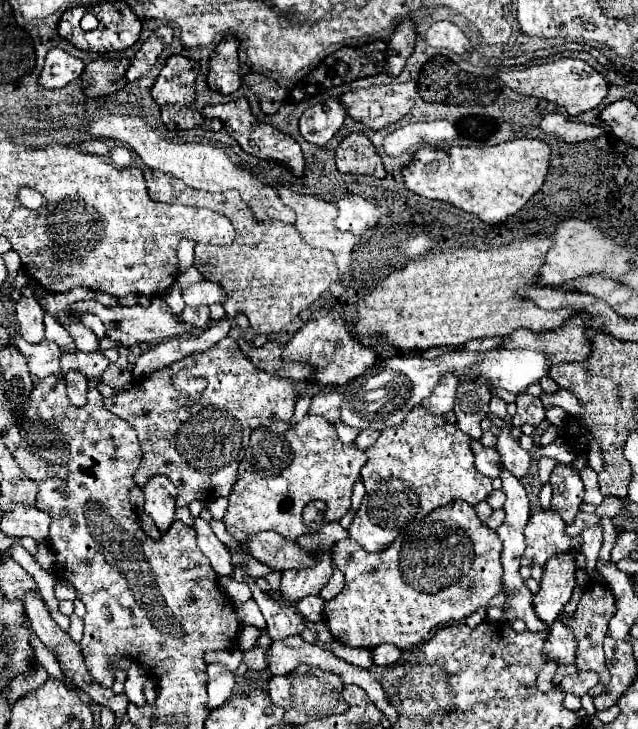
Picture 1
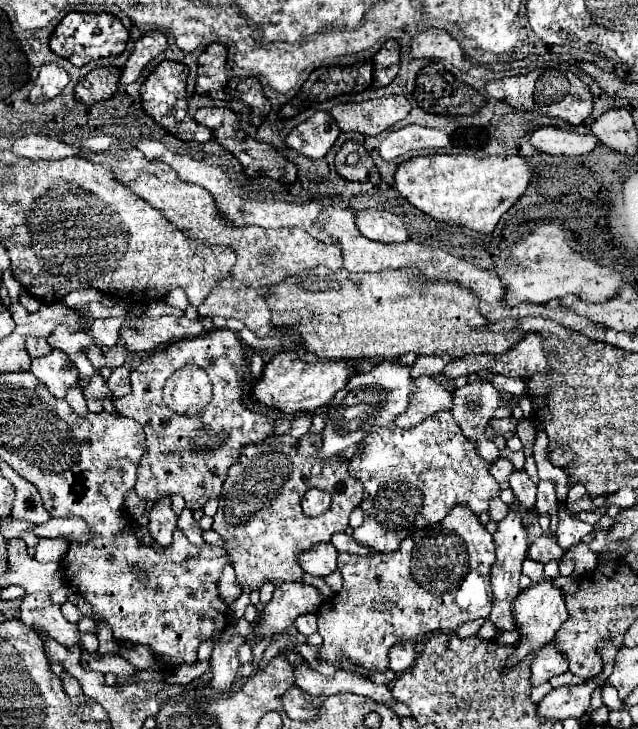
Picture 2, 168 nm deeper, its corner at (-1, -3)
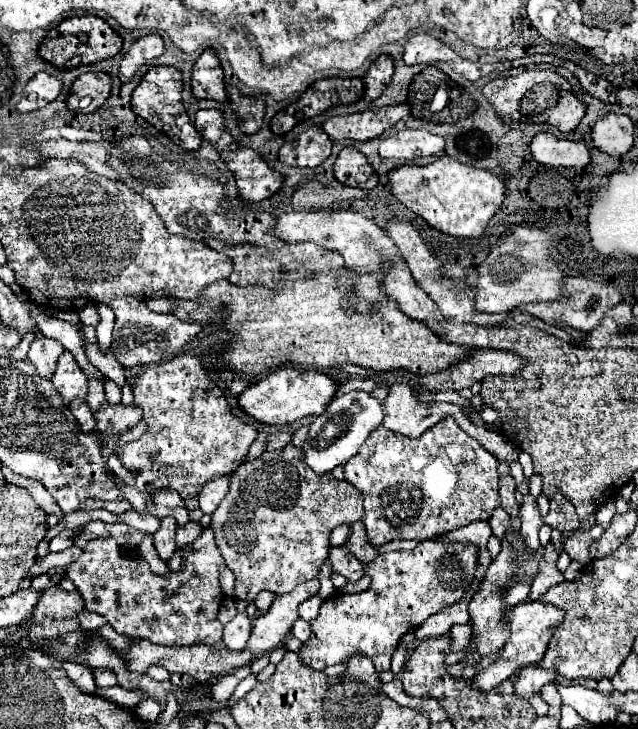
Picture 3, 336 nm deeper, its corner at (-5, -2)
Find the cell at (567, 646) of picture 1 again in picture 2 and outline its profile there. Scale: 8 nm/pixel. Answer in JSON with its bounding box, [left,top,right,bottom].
[530,643,568,687]

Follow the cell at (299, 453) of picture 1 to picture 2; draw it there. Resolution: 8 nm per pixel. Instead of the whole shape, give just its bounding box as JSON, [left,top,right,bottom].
[212,433,362,589]

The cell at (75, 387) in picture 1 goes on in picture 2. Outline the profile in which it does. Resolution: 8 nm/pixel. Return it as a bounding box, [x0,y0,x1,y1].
[66,385,88,417]

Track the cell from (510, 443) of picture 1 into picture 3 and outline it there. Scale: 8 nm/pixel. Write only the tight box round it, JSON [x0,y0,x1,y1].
[520,494,544,550]

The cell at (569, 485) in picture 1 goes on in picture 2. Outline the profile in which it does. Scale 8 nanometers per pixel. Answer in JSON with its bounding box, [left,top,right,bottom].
[556,505,594,549]

